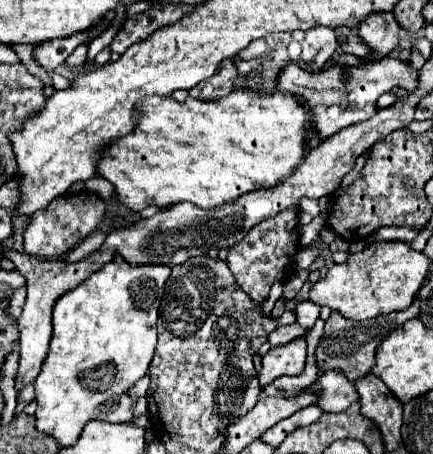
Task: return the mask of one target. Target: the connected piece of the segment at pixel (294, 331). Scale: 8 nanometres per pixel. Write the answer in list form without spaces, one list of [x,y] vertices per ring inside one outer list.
[[[298,323],[286,325],[286,327],[276,327],[276,329],[268,335],[268,343],[270,343],[270,345],[284,345],[284,343],[288,343],[288,341],[304,335],[304,333],[308,333],[308,331],[302,329]]]

